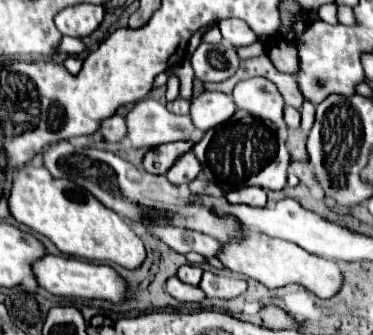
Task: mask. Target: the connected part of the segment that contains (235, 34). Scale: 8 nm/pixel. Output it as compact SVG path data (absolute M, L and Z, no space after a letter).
M222 19L218 23L218 29L224 37L224 41L232 43L232 45L252 45L256 43L256 33L250 31L248 23L242 19Z

